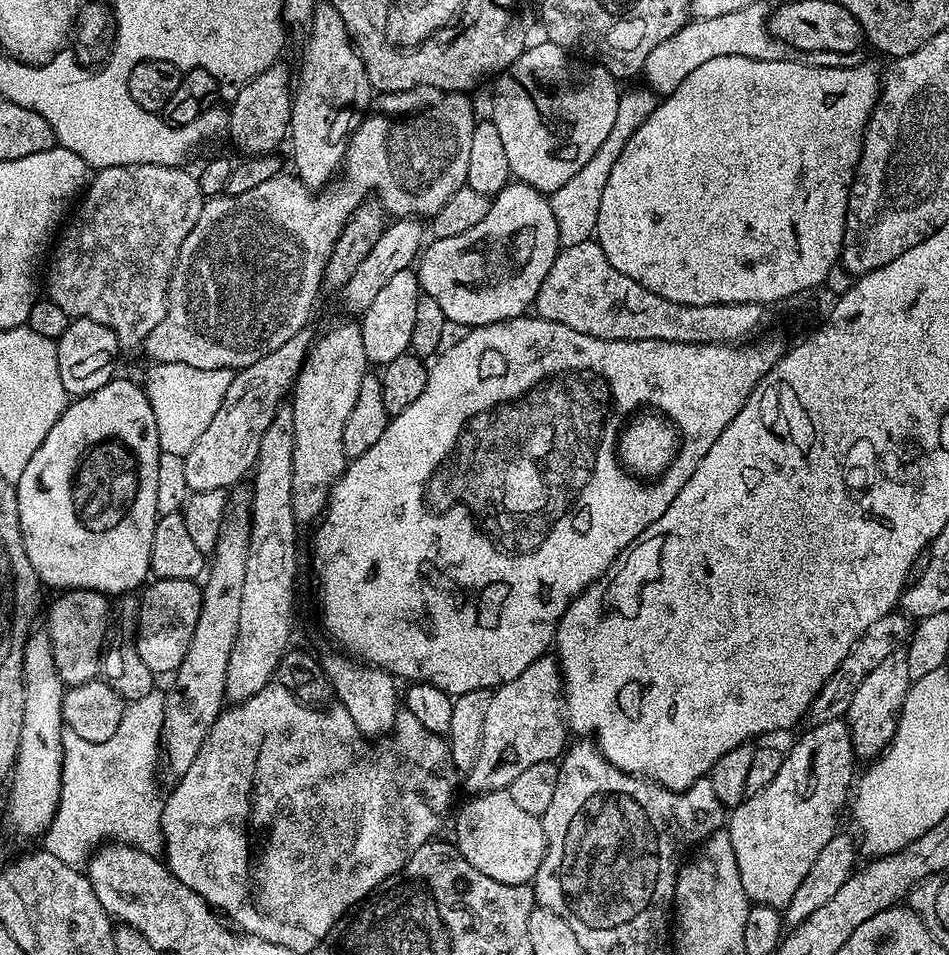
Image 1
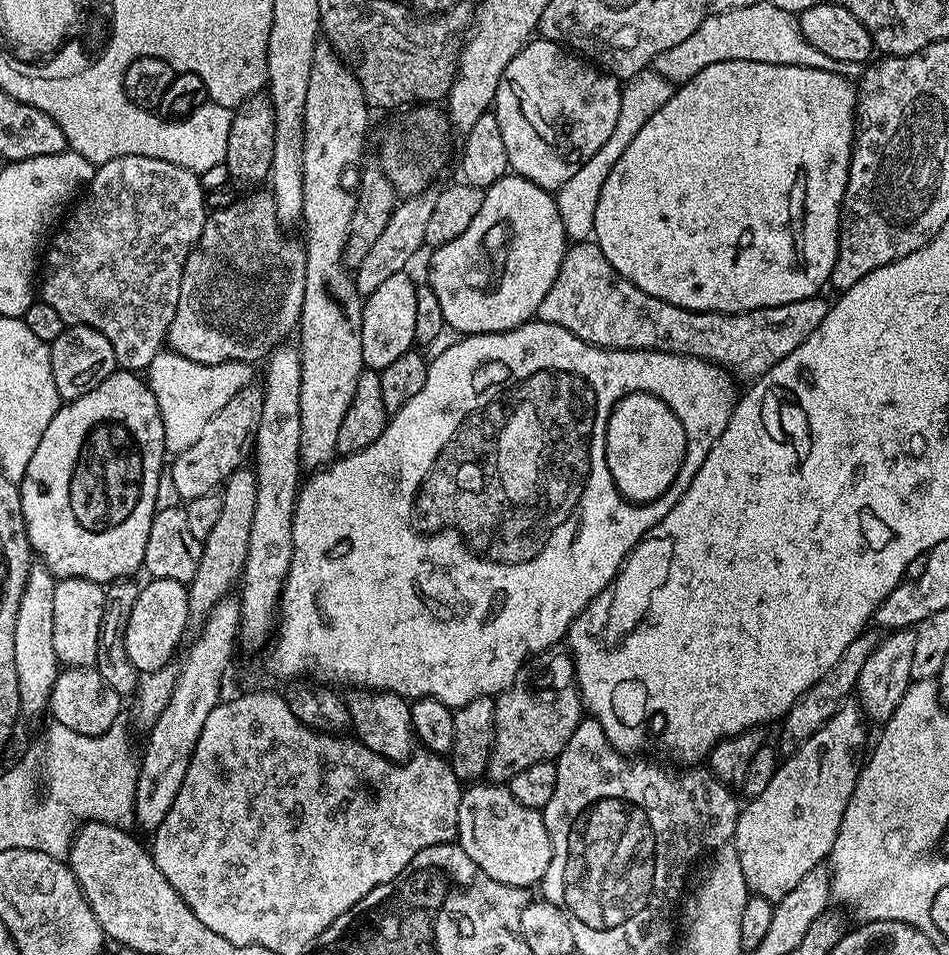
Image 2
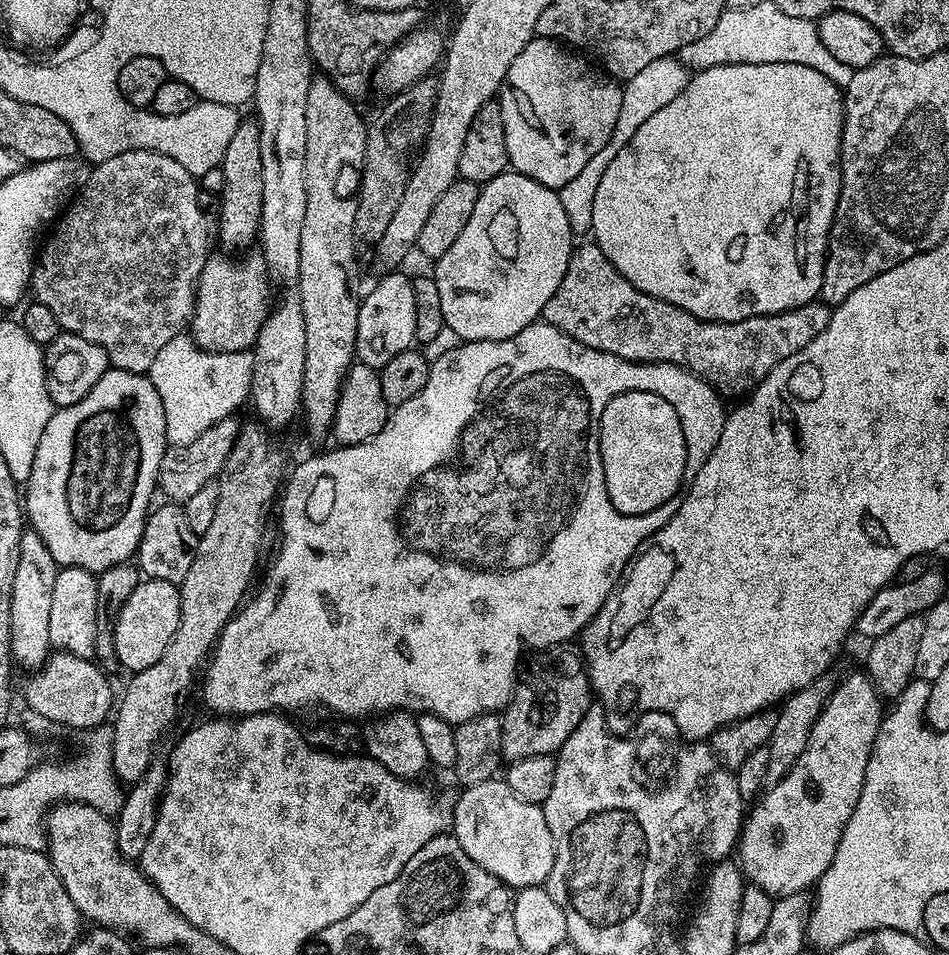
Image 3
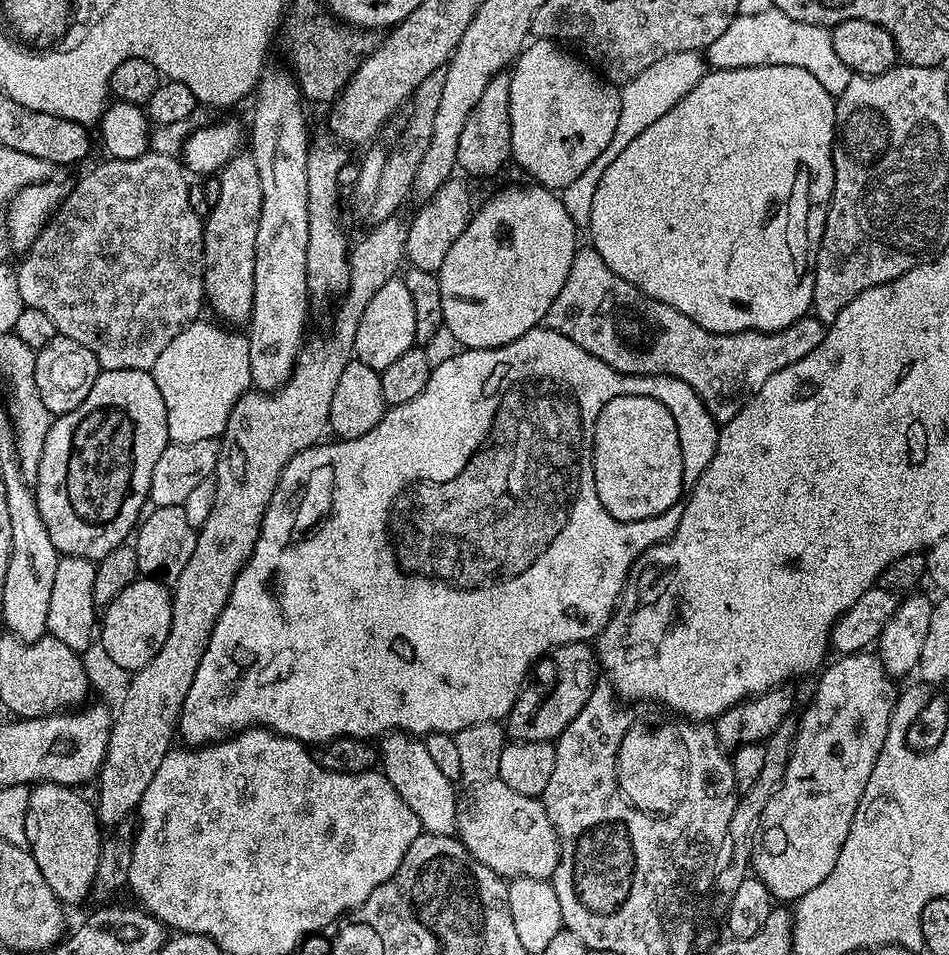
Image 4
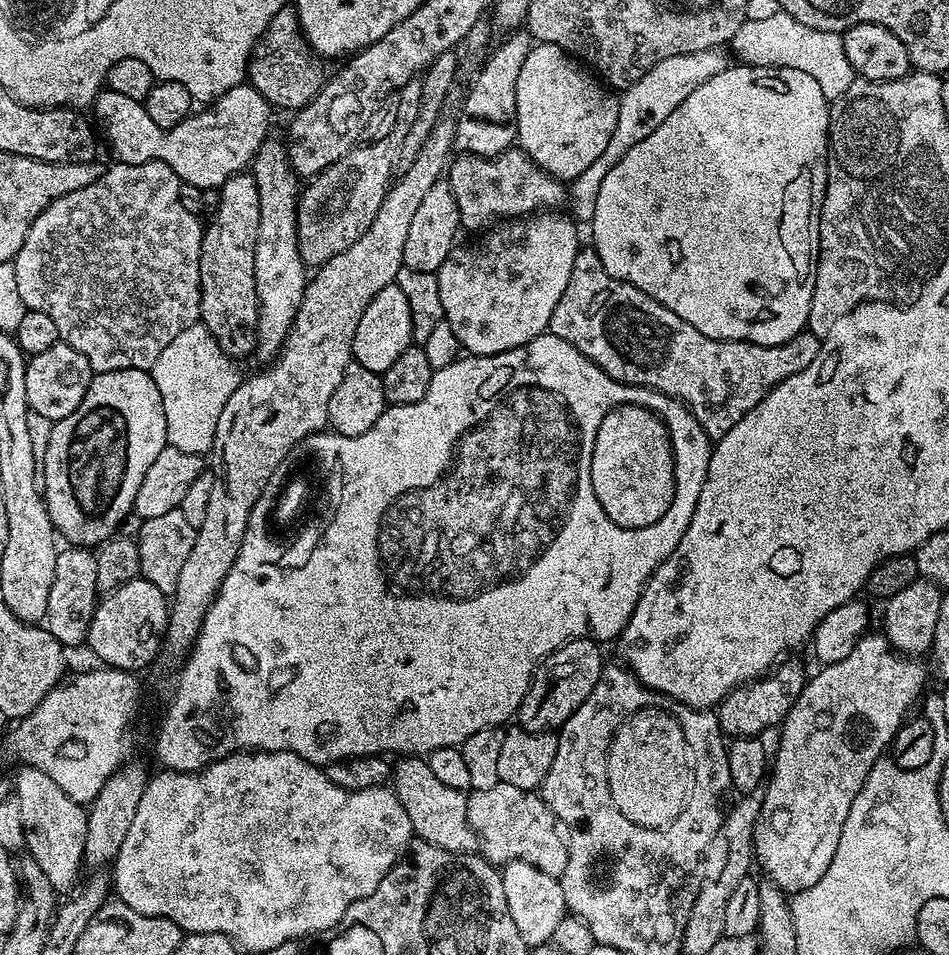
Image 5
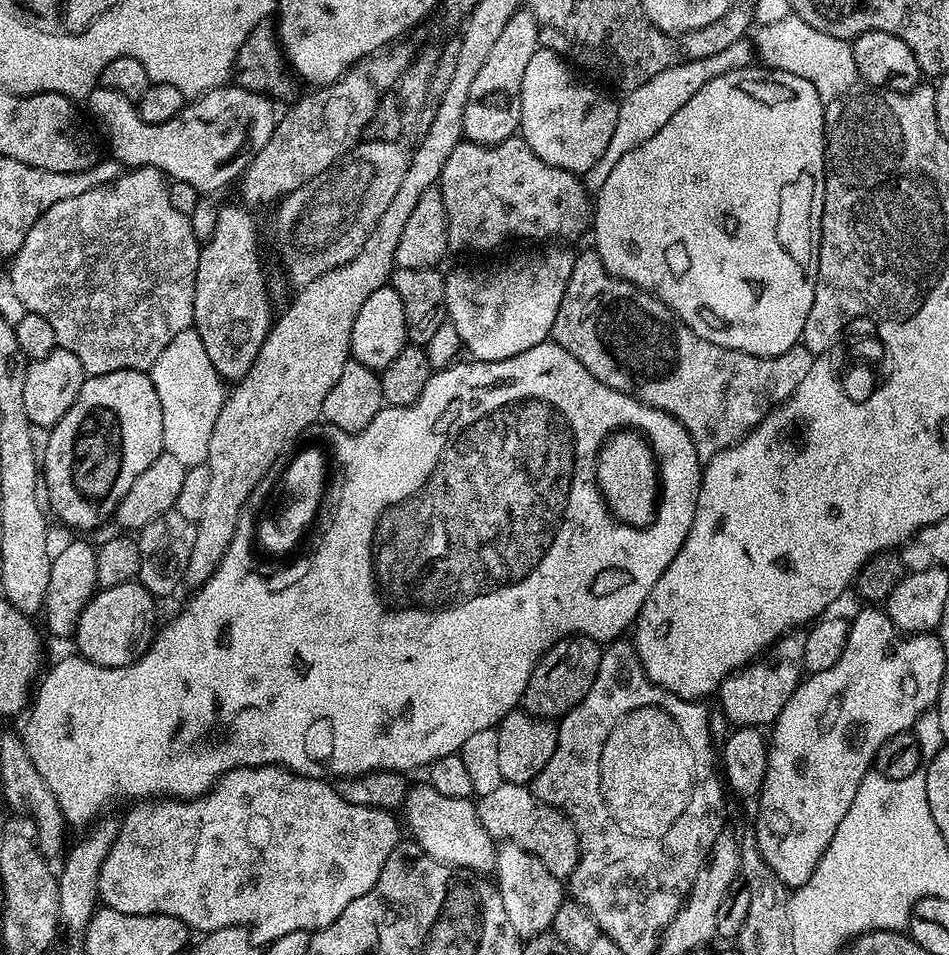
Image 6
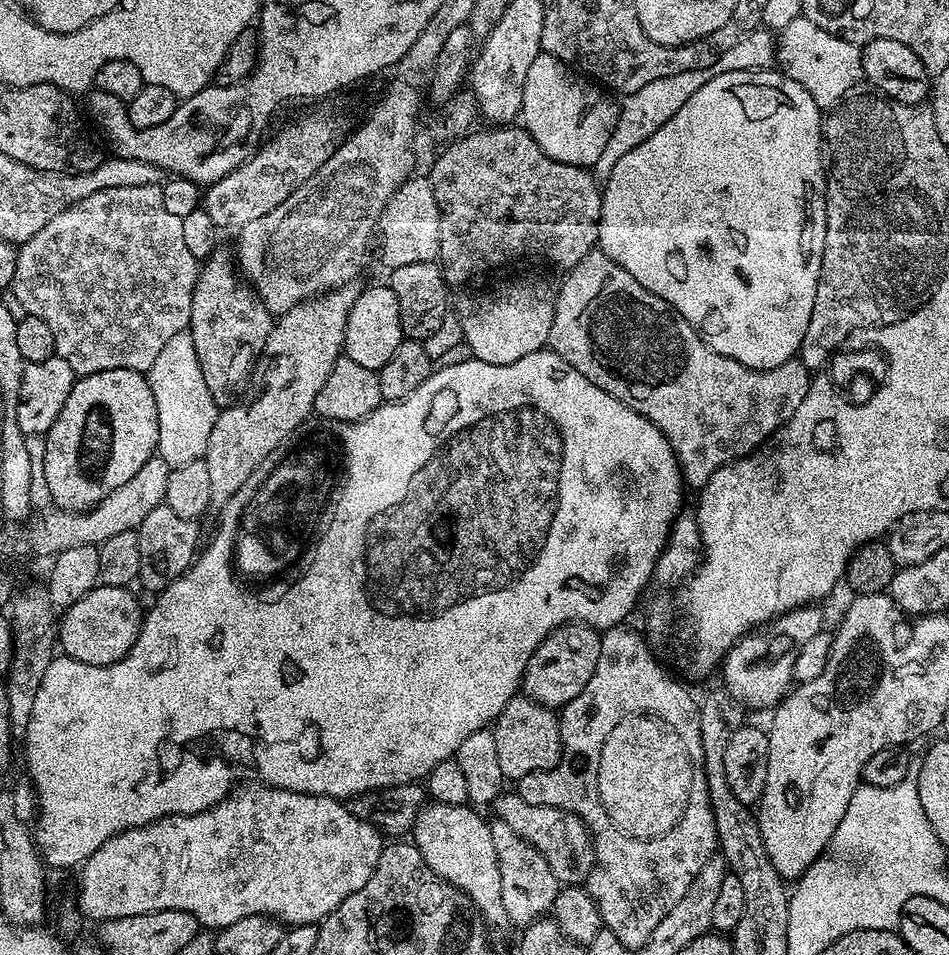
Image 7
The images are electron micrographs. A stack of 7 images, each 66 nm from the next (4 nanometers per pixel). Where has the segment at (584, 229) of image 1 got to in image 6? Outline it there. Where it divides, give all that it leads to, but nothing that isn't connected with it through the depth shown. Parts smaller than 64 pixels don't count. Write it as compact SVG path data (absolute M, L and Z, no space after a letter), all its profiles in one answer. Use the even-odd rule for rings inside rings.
M745 38L733 42L731 46L726 46L726 50L722 50L710 58L689 59L681 64L670 66L666 70L654 74L654 78L650 78L650 82L642 82L642 86L627 93L623 97L624 101L621 99L618 104L618 126L614 126L614 135L610 137L610 146L606 146L602 158L598 158L598 162L594 162L594 166L590 166L590 170L583 173L584 187L592 194L600 192L602 182L606 182L610 170L614 170L614 166L618 166L618 158L622 158L622 154L630 154L630 150L634 150L642 142L646 142L646 138L654 138L654 134L658 134L658 130L662 130L662 126L666 126L666 122L670 122L670 118L674 118L674 114L678 114L678 110L682 110L682 106L686 106L686 102L690 102L690 98L694 98L694 94L698 94L698 90L702 90L702 86L706 86L706 82L727 72L747 68L753 63L753 60L753 41Z

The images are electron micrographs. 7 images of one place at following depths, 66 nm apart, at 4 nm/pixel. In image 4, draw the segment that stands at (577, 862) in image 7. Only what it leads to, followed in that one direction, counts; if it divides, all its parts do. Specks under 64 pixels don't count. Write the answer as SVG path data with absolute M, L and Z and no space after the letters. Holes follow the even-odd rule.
M499 778L490 782L473 784L467 791L465 796L463 793L459 797L456 805L455 831L455 835L467 852L478 862L482 862L482 866L490 866L490 870L494 870L502 877L525 876L526 878L551 881L560 857L560 839L556 837L554 826L546 814L543 799L517 794Z

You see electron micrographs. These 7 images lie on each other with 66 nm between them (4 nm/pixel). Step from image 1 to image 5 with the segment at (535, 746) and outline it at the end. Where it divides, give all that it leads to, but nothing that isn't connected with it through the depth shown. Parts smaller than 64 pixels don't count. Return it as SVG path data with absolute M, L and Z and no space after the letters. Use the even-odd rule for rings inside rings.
M571 640L554 650L532 674L532 681L520 703L519 727L527 732L556 732L590 698L590 690L598 682L598 674L604 668L605 657L600 657L601 645L595 640Z

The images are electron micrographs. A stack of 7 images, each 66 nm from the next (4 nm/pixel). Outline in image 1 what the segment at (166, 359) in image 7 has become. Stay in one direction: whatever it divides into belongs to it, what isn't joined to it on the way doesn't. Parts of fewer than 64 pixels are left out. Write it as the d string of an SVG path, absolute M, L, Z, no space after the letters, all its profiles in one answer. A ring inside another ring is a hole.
M182 362L153 363L148 377L142 380L142 387L154 410L154 422L158 422L158 442L165 457L182 458L202 438L206 426L218 414L222 398L230 387L234 372L231 368L198 370L198 366L186 366Z

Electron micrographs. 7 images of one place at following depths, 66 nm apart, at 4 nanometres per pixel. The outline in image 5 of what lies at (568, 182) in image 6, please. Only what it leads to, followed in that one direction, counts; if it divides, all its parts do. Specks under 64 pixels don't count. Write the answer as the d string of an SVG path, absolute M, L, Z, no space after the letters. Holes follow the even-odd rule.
M519 147L508 148L497 156L469 156L460 154L449 163L446 179L452 188L454 198L458 202L460 223L465 229L480 228L484 220L491 216L506 216L502 218L525 218L545 210L559 209L560 203L565 203L566 188L561 181L556 180L548 172L544 172ZM483 188L492 188L480 196L477 204L472 204L468 195L472 191L480 192Z

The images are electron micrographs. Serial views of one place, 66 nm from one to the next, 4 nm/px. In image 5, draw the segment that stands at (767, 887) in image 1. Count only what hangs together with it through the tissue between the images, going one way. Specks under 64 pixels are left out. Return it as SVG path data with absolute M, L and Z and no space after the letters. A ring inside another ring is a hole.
M865 634L842 662L823 665L821 672L807 681L802 694L798 694L798 702L790 706L790 714L786 714L778 729L780 745L776 752L774 748L765 801L753 834L753 850L758 868L760 864L768 875L765 877L785 894L806 890L826 874L826 866L830 866L834 850L838 850L842 826L846 826L850 806L854 806L866 774L870 774L874 762L885 755L928 680L929 669L924 669L919 659L897 652L887 636L872 635Z

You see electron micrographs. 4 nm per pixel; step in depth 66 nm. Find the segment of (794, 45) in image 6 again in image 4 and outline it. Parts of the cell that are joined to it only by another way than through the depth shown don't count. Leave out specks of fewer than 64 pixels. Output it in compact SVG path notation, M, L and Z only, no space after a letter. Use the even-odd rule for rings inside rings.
M771 8L762 14L742 14L735 16L726 30L710 42L706 50L706 60L713 69L753 68L754 66L798 66L798 70L810 70L822 86L833 96L839 96L851 82L854 75L846 62L838 58L834 51L832 33L825 25L798 22L790 14Z

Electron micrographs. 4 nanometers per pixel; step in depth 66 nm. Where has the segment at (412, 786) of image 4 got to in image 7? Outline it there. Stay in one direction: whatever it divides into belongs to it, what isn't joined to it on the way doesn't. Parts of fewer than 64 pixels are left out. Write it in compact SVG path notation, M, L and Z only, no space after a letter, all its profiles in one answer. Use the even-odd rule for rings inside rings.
M425 803L410 836L416 849L422 854L426 866L430 866L435 876L465 892L485 925L507 925L509 919L506 906L502 906L502 874L498 870L498 854L494 850L492 825L475 811L479 812L468 804L442 806Z

